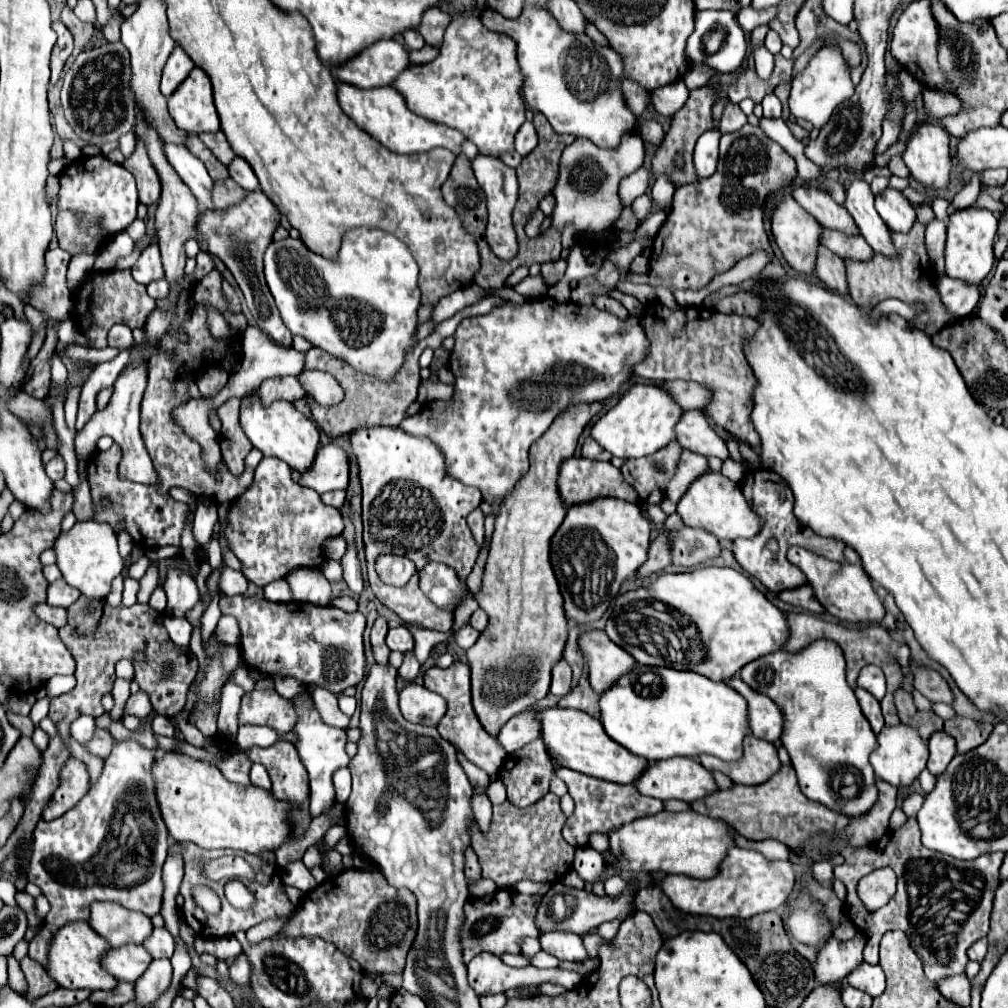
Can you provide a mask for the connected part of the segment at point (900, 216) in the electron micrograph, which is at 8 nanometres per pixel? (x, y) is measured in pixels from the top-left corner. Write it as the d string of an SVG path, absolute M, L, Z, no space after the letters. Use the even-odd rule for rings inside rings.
M890 187L876 197L876 211L886 221L890 231L896 233L908 233L916 223L914 207L902 197L900 191L894 191Z

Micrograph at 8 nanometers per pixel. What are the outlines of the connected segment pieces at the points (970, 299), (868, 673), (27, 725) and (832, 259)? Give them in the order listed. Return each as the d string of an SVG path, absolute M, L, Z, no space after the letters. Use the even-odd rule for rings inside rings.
M940 277L938 291L942 295L942 303L946 305L946 309L958 317L972 315L980 301L980 283L968 285L966 281L960 279Z
M866 665L860 671L856 685L862 687L862 689L866 689L868 693L872 693L878 701L886 695L886 679L884 679L882 669L878 669L876 665Z
M6 711L6 713L8 713L10 723L12 723L12 725L16 725L16 727L22 731L22 735L32 735L34 725L32 725L30 717L18 717L18 715L16 715L16 713L12 713L12 711Z
M820 245L820 249L818 249L816 275L830 291L834 291L838 295L848 295L846 265L836 253L830 253L830 249L826 249L824 245Z

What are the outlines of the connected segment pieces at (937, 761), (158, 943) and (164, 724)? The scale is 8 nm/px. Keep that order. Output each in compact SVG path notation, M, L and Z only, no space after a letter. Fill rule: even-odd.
M934 733L928 741L928 749L930 749L928 771L938 777L940 773L946 771L948 763L954 759L956 743L948 733Z
M166 927L154 929L154 933L144 941L144 947L156 959L160 959L160 957L170 959L172 953L174 953L174 939L172 939L172 935L170 935L170 931Z
M156 715L156 717L152 719L150 725L152 725L154 733L164 735L164 737L174 737L174 727L172 727L172 723L170 723L168 717L164 717L164 715Z

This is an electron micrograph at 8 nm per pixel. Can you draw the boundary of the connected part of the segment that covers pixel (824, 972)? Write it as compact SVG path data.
M862 935L842 943L838 939L830 939L820 951L814 961L814 975L820 985L840 981L848 973L852 973L862 963L862 949L866 941Z

